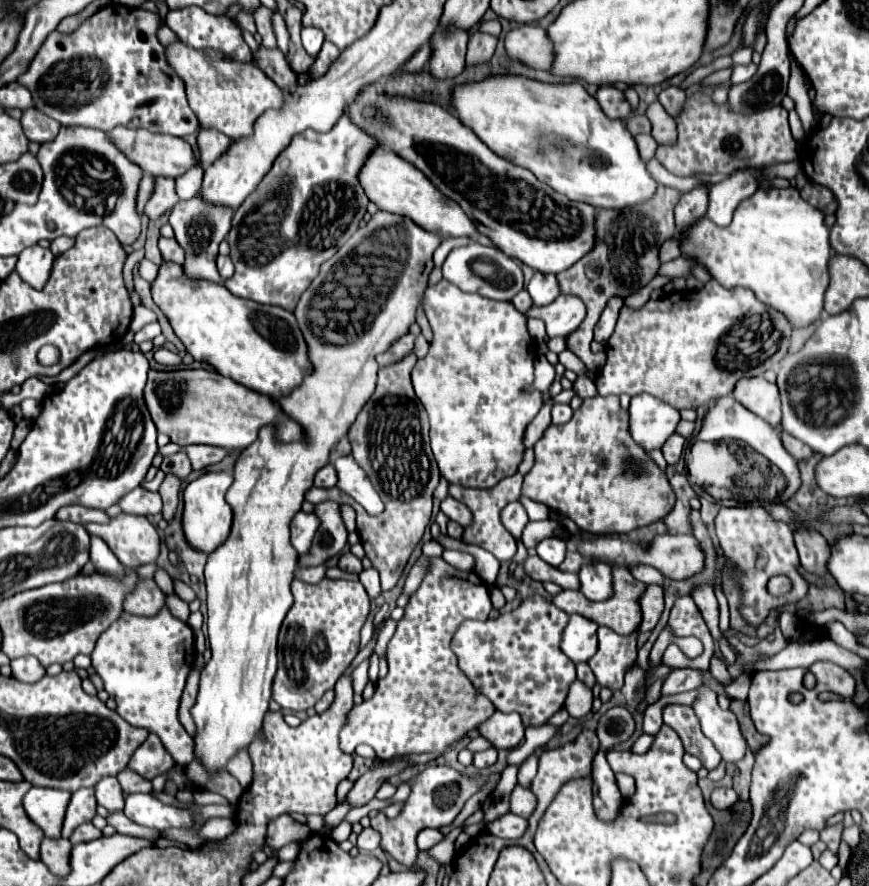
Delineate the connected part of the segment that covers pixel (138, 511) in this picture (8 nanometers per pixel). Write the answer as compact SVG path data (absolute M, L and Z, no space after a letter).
M136 487L130 493L126 493L118 505L122 507L124 513L132 513L132 515L156 515L162 511L160 495L144 487Z

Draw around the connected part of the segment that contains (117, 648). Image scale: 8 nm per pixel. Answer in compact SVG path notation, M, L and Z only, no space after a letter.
M168 607L156 617L138 617L124 611L122 617L100 635L92 653L92 667L102 677L106 691L114 693L120 717L134 727L146 727L150 733L156 733L182 767L194 759L194 739L178 721L180 697L188 673L192 671L188 655L196 655L194 633L184 621L176 619Z

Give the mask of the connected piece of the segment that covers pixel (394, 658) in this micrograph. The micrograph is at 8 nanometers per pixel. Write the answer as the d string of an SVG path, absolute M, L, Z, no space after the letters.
M432 559L430 571L426 573L418 591L406 605L404 617L398 621L398 629L388 643L388 675L376 681L376 691L370 699L364 699L360 705L354 705L346 715L346 725L342 725L340 731L340 749L350 755L358 745L370 745L376 751L376 757L382 761L388 761L396 755L444 753L456 739L462 739L482 721L486 721L496 709L482 693L478 695L466 675L458 669L456 655L450 651L450 641L462 621L486 621L490 609L492 603L488 587L476 573L458 571L444 559Z

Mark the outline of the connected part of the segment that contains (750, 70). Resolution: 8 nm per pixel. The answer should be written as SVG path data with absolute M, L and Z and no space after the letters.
M750 63L750 65L736 65L734 71L732 71L732 85L736 83L742 83L742 81L748 81L754 73L756 73L756 65Z

